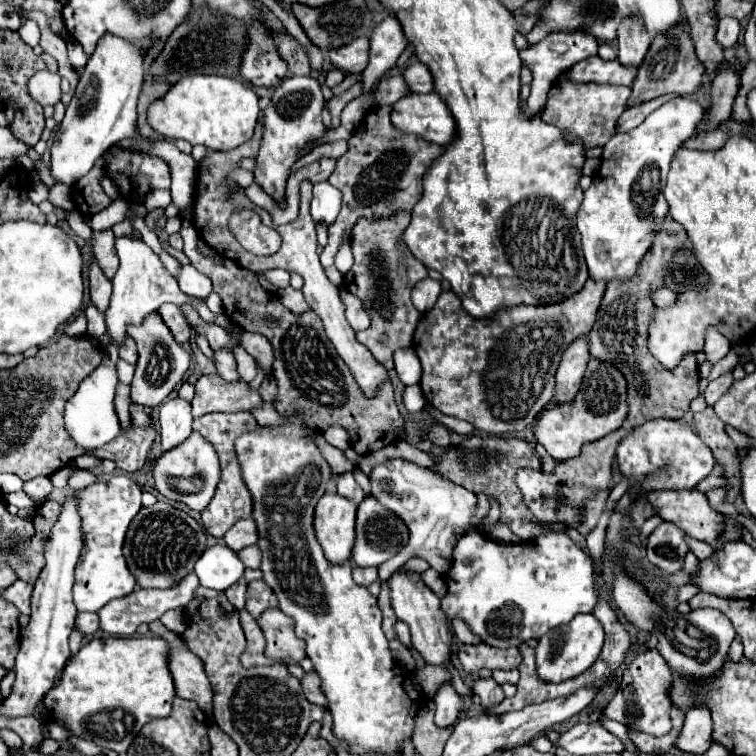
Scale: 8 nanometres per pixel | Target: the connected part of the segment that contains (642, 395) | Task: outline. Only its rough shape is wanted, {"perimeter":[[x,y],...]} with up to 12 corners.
{"perimeter":[[667,218],[637,274],[607,284],[591,356],[627,380],[631,414],[679,420],[699,396],[697,354],[649,352],[653,292],[689,240]]}

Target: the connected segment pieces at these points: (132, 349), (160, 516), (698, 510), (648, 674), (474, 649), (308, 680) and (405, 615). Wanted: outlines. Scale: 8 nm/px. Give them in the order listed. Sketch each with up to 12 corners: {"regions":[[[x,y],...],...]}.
{"regions":[[[133,338],[121,346],[121,358],[137,364],[137,346]],[[157,502],[125,534],[137,588],[167,590],[205,550],[195,518]],[[697,490],[643,496],[659,518],[713,542],[723,516]],[[657,648],[623,672],[601,720],[657,738],[671,730],[671,670]],[[481,642],[461,646],[469,674],[481,668],[513,670],[523,658],[517,648],[501,650]],[[305,674],[301,684],[309,702],[327,706],[319,676]],[[395,572],[391,606],[431,666],[451,660],[449,622],[421,574]]]}

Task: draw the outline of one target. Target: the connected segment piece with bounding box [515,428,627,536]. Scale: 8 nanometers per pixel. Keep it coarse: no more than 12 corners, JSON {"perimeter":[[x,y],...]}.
{"perimeter":[[619,428],[515,484],[543,524],[587,536],[609,498]]}

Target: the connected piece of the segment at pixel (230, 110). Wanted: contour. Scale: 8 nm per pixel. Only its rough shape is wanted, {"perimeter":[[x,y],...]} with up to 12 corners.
{"perimeter":[[193,74],[147,110],[171,140],[233,150],[261,114],[239,80]]}

